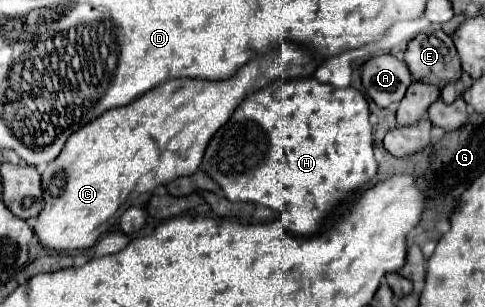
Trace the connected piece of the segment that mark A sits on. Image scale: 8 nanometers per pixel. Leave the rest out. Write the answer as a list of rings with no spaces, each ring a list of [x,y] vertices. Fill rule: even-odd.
[[[376,55],[362,67],[362,85],[378,107],[398,103],[412,83],[406,63],[394,55]]]

